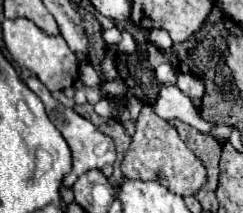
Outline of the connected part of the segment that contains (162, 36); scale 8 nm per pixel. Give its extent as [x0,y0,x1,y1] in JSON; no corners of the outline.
[150,30,172,48]

